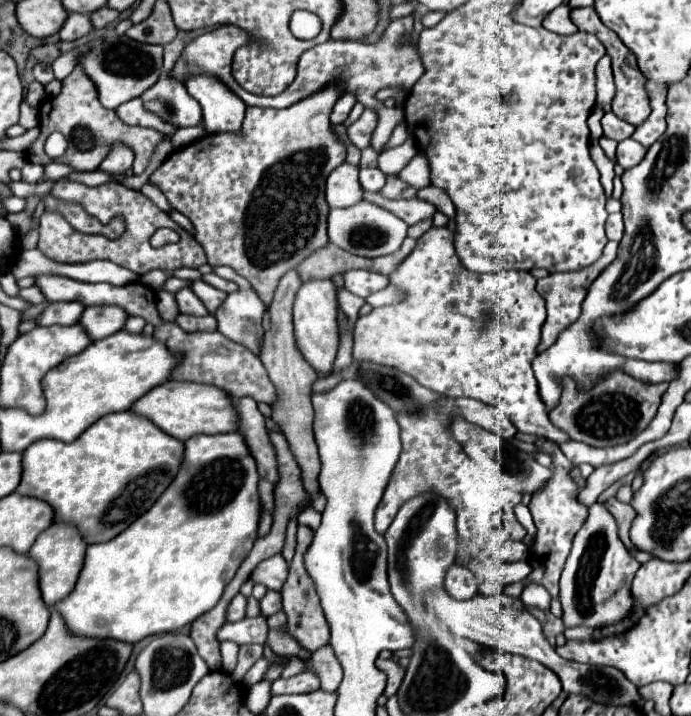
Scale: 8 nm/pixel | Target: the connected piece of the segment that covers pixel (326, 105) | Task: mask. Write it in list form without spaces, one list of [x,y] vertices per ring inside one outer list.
[[[329,85],[325,89],[321,89],[321,93],[315,93],[287,109],[263,109],[263,107],[247,107],[247,113],[245,113],[245,121],[243,121],[243,127],[241,127],[241,133],[207,133],[203,137],[199,137],[197,141],[181,147],[181,149],[175,149],[163,163],[161,167],[149,177],[149,183],[153,183],[155,187],[159,187],[159,191],[169,199],[169,203],[173,205],[173,209],[177,209],[179,213],[183,213],[185,217],[191,219],[191,223],[195,225],[197,229],[197,241],[203,245],[205,253],[207,253],[207,263],[217,267],[217,265],[227,265],[231,269],[235,269],[239,275],[243,275],[251,287],[257,291],[257,295],[261,297],[261,301],[265,305],[271,303],[273,299],[273,293],[275,293],[275,287],[277,287],[277,281],[289,271],[289,269],[295,269],[305,257],[309,257],[313,251],[325,247],[329,243],[327,239],[327,213],[329,213],[329,205],[325,203],[325,179],[329,177],[329,173],[341,165],[345,161],[345,147],[339,143],[339,139],[335,137],[335,133],[331,131],[331,121],[329,121],[329,115],[331,115],[331,109],[335,105],[335,101],[343,95],[341,87],[335,85]]]

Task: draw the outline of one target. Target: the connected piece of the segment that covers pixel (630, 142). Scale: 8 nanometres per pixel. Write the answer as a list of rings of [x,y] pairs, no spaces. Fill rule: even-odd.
[[[625,139],[617,147],[617,163],[623,169],[629,169],[629,167],[637,165],[645,157],[645,153],[647,153],[647,149],[641,143],[637,143],[635,139]]]

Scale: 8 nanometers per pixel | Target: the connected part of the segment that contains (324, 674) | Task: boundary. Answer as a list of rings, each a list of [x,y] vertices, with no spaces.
[[[325,645],[321,647],[319,651],[315,651],[307,661],[299,659],[299,657],[293,657],[285,669],[283,669],[283,677],[293,677],[301,671],[311,671],[319,677],[321,681],[321,689],[323,691],[337,691],[341,679],[343,679],[343,669],[331,649],[331,645]]]

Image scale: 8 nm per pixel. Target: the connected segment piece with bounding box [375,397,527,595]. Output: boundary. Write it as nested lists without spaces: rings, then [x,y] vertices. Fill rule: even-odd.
[[[441,397],[441,401],[437,401],[437,405],[431,405],[429,409],[425,409],[425,413],[397,413],[397,423],[401,427],[403,451],[395,465],[391,481],[383,493],[383,499],[377,507],[375,529],[377,529],[377,533],[385,533],[387,527],[391,525],[393,517],[397,515],[399,507],[405,501],[409,501],[421,493],[437,493],[437,495],[445,497],[449,501],[449,507],[455,509],[455,513],[457,513],[457,533],[459,533],[457,553],[459,553],[461,543],[465,543],[465,547],[475,545],[477,549],[480,549],[479,555],[465,559],[463,563],[457,563],[457,555],[455,555],[453,563],[463,565],[469,571],[484,569],[478,572],[477,595],[479,595],[478,589],[481,583],[485,583],[485,581],[499,583],[493,579],[481,581],[481,575],[499,569],[499,565],[507,565],[507,563],[499,563],[499,560],[495,559],[483,563],[485,556],[491,556],[491,553],[505,552],[507,551],[507,541],[522,542],[523,537],[527,535],[527,531],[517,521],[514,512],[516,505],[522,501],[522,495],[519,491],[513,491],[507,487],[507,471],[505,469],[503,471],[500,469],[498,473],[495,470],[489,472],[483,461],[473,463],[463,453],[462,446],[457,445],[457,441],[453,441],[453,435],[449,433],[449,421],[453,421],[453,417],[465,417],[465,421],[469,421],[481,429],[501,435],[503,441],[511,441],[517,433],[513,423],[499,409],[493,409],[475,399]],[[480,490],[485,491],[485,498],[481,498]]]

